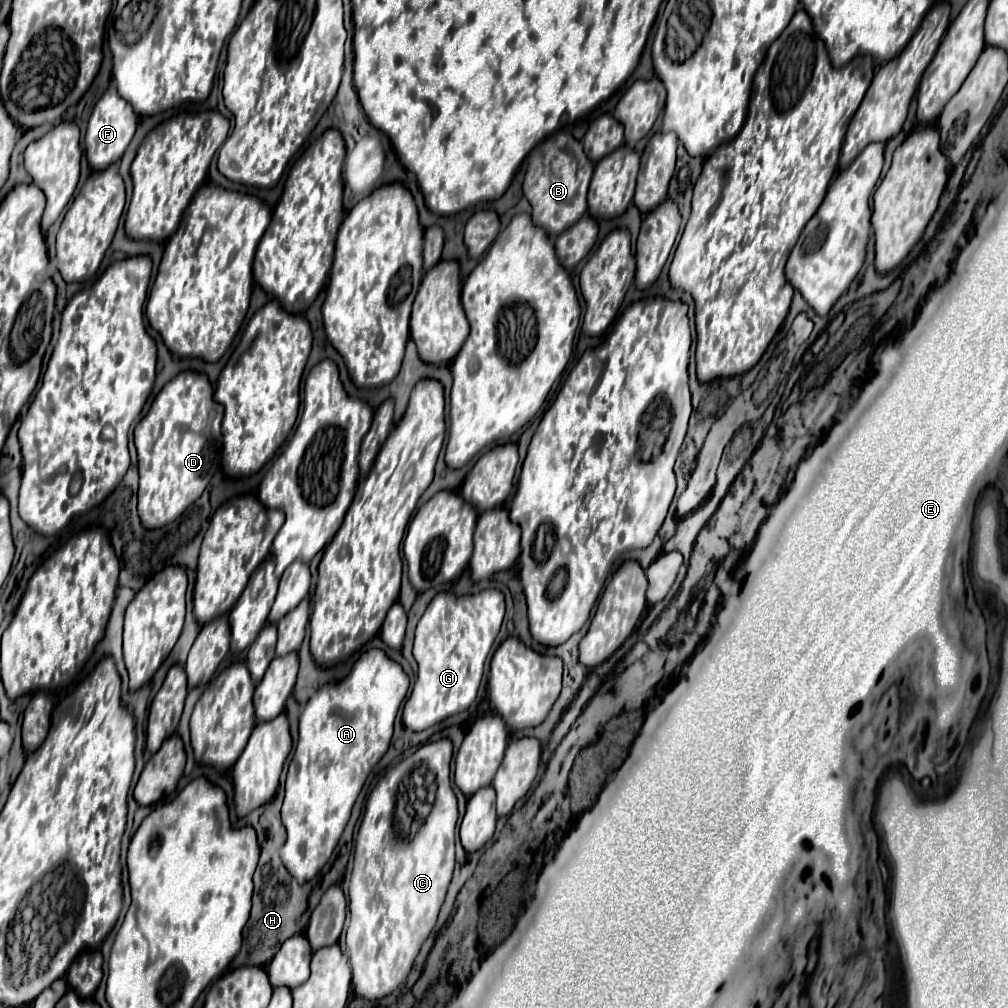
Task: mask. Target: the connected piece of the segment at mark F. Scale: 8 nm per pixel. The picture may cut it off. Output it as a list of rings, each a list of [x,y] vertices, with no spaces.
[[[111,83],[109,89],[103,93],[103,97],[97,101],[89,123],[87,123],[87,133],[85,133],[85,151],[87,151],[87,161],[93,165],[95,171],[101,171],[109,167],[111,163],[119,161],[125,147],[129,145],[135,127],[137,127],[139,115],[133,111],[133,107],[115,91],[115,85]]]

